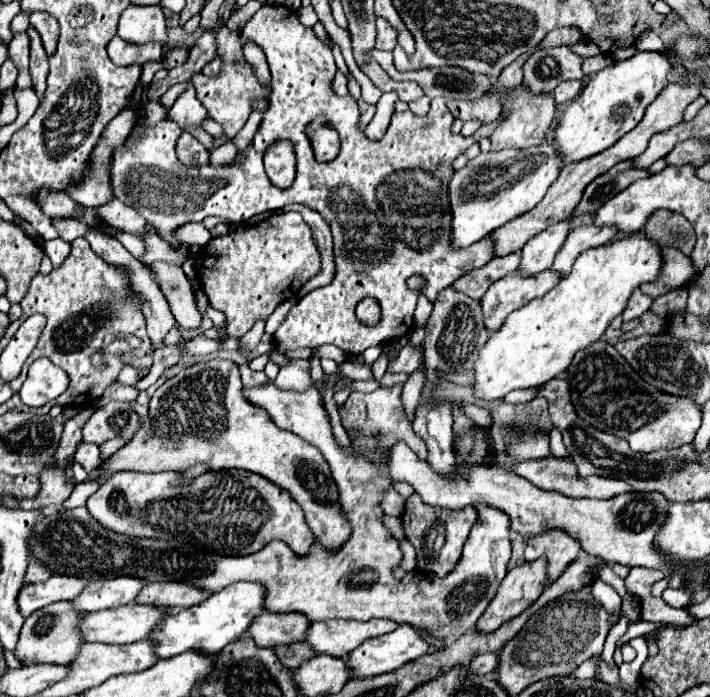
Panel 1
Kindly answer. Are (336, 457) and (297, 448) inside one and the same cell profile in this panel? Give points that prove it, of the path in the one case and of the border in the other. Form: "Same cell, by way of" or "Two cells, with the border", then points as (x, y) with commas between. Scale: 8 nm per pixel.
Two cells, with the border (271, 419), (277, 427), (298, 435), (303, 441), (314, 445), (321, 451), (326, 462), (329, 464), (334, 482), (337, 484), (339, 497)

